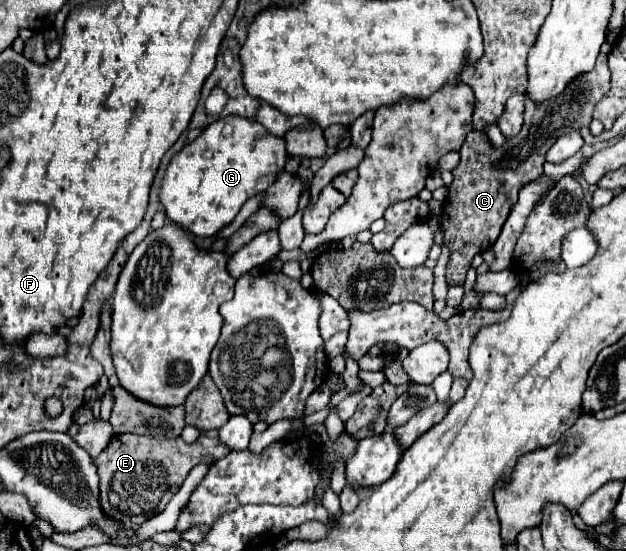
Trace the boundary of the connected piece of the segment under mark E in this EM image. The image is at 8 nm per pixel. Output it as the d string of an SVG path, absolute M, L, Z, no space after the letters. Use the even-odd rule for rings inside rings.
M217 429L215 431L201 431L201 435L197 437L195 443L185 443L181 437L175 437L173 441L159 441L153 437L141 437L141 435L131 435L131 433L115 435L111 439L111 445L107 445L107 449L103 449L103 453L99 457L95 457L95 463L99 467L99 479L101 479L101 487L99 487L101 489L101 507L105 509L105 513L109 517L113 517L125 525L139 527L147 519L163 513L165 505L179 491L185 477L189 475L189 471L195 465L199 465L199 463L213 465L215 461L225 457L229 451L231 449L227 449L227 445L223 445L219 441Z

